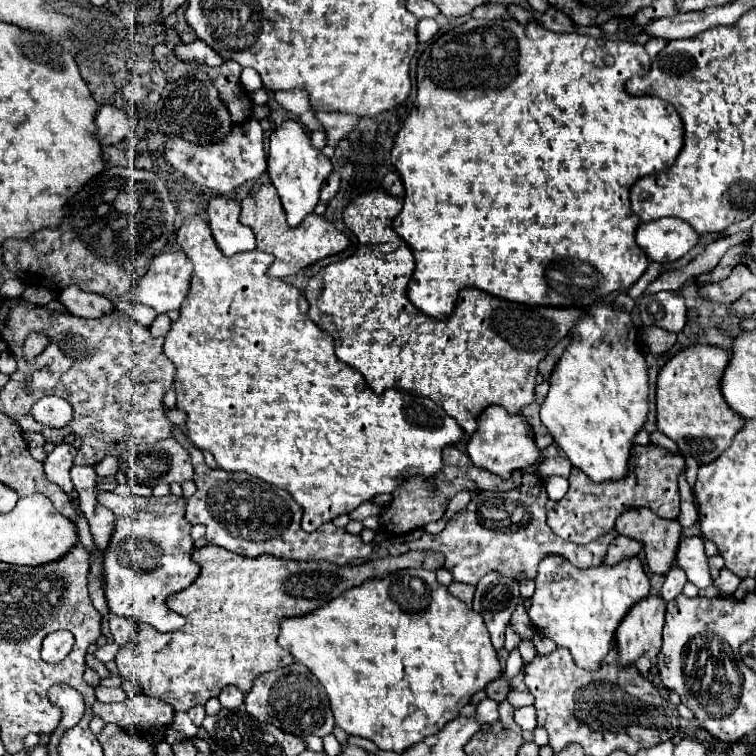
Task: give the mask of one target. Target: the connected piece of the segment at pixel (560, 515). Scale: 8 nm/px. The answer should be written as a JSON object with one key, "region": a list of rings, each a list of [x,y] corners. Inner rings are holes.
{"region":[[[638,446],[630,458],[628,476],[622,480],[594,484],[578,468],[572,468],[570,488],[566,496],[556,502],[554,510],[548,512],[548,526],[560,538],[574,544],[588,544],[614,528],[616,518],[630,508],[648,508],[662,518],[678,518],[680,512],[680,492],[678,492],[678,474],[686,468],[682,456],[668,452],[662,446]]]}

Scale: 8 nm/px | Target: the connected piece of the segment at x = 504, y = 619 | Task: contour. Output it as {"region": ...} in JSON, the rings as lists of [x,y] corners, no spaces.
{"region":[[[488,572],[476,586],[472,608],[484,618],[484,624],[490,632],[496,650],[504,648],[504,630],[518,604],[520,604],[518,582],[504,578],[498,572]]]}

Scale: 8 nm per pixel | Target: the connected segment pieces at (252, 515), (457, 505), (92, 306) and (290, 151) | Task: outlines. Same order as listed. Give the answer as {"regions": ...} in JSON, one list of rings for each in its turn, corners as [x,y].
{"regions":[[[[178,426],[174,428],[174,438],[192,456],[194,484],[198,488],[196,494],[188,498],[186,520],[190,520],[190,524],[204,524],[210,544],[242,556],[274,554],[284,560],[330,560],[334,564],[348,564],[354,558],[368,558],[372,554],[374,544],[364,544],[360,536],[336,528],[332,522],[322,524],[322,528],[312,534],[304,532],[300,528],[302,508],[286,490],[270,486],[250,474],[234,474],[220,468],[212,470],[206,466],[202,452],[186,440],[186,434]]],[[[460,492],[460,494],[458,494],[458,496],[448,504],[448,512],[446,512],[444,516],[446,516],[446,518],[452,518],[454,514],[458,514],[458,512],[460,512],[468,502],[470,502],[470,498],[472,498],[470,492]]],[[[68,286],[66,290],[62,290],[58,300],[62,302],[62,306],[68,312],[72,312],[74,316],[82,316],[82,318],[102,318],[102,316],[114,312],[112,300],[108,300],[106,296],[100,296],[100,294],[84,292],[78,286]]],[[[286,120],[272,132],[268,148],[268,174],[280,194],[290,226],[298,226],[304,220],[304,216],[308,216],[314,210],[314,206],[320,200],[320,188],[330,172],[330,160],[310,144],[310,136],[300,122]]]]}

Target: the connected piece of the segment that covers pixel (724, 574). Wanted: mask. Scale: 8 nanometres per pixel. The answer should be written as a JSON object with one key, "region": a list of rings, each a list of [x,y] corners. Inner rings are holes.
{"region":[[[722,568],[722,572],[720,572],[720,576],[714,580],[714,586],[720,590],[720,592],[724,592],[724,594],[734,594],[736,592],[736,588],[740,586],[740,578],[738,576],[734,576],[728,568]]]}

